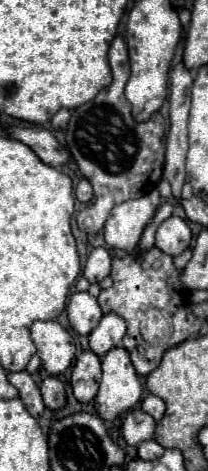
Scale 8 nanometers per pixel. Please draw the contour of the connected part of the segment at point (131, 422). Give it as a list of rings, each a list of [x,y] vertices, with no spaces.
[[[135,407],[125,415],[121,431],[123,431],[123,437],[125,437],[127,445],[139,445],[141,441],[153,439],[155,419],[149,413],[145,413],[143,409]]]

